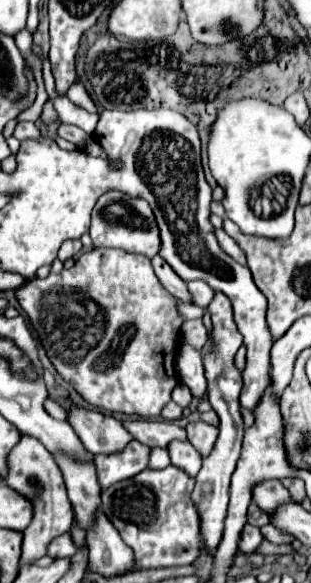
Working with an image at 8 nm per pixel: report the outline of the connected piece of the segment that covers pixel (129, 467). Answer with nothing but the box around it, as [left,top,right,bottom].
[95,441,151,489]

